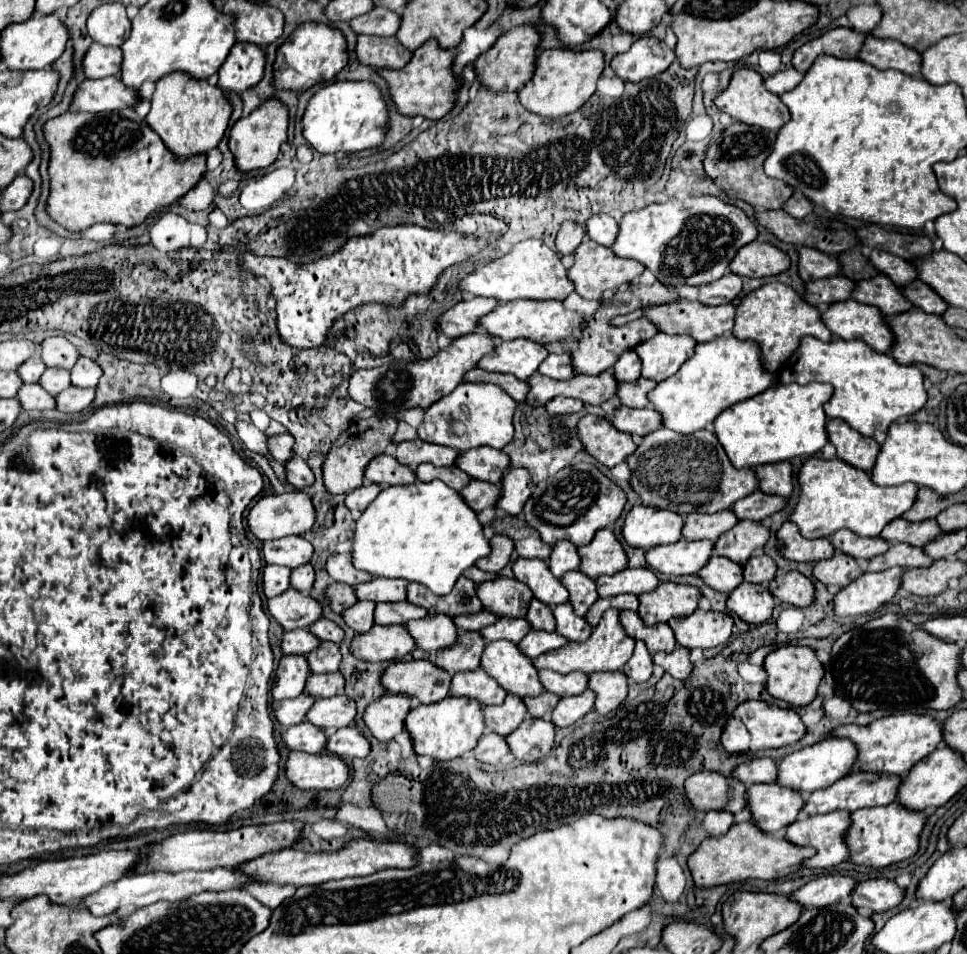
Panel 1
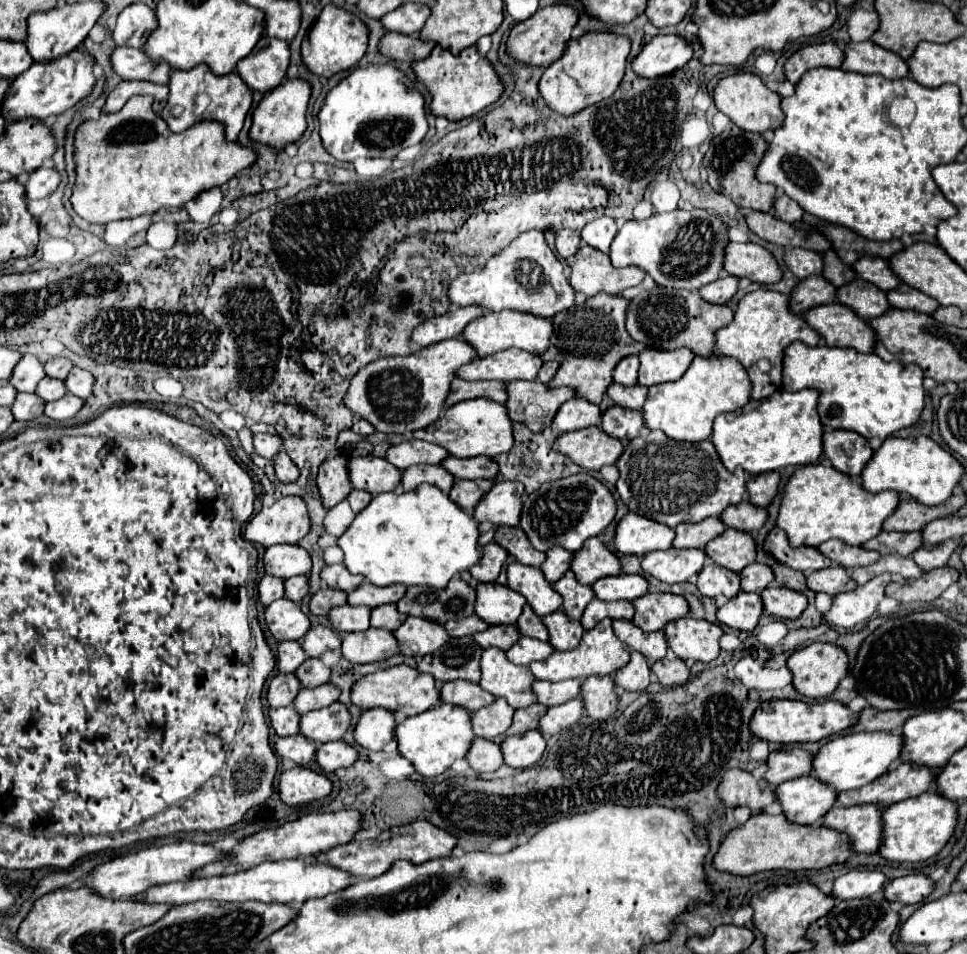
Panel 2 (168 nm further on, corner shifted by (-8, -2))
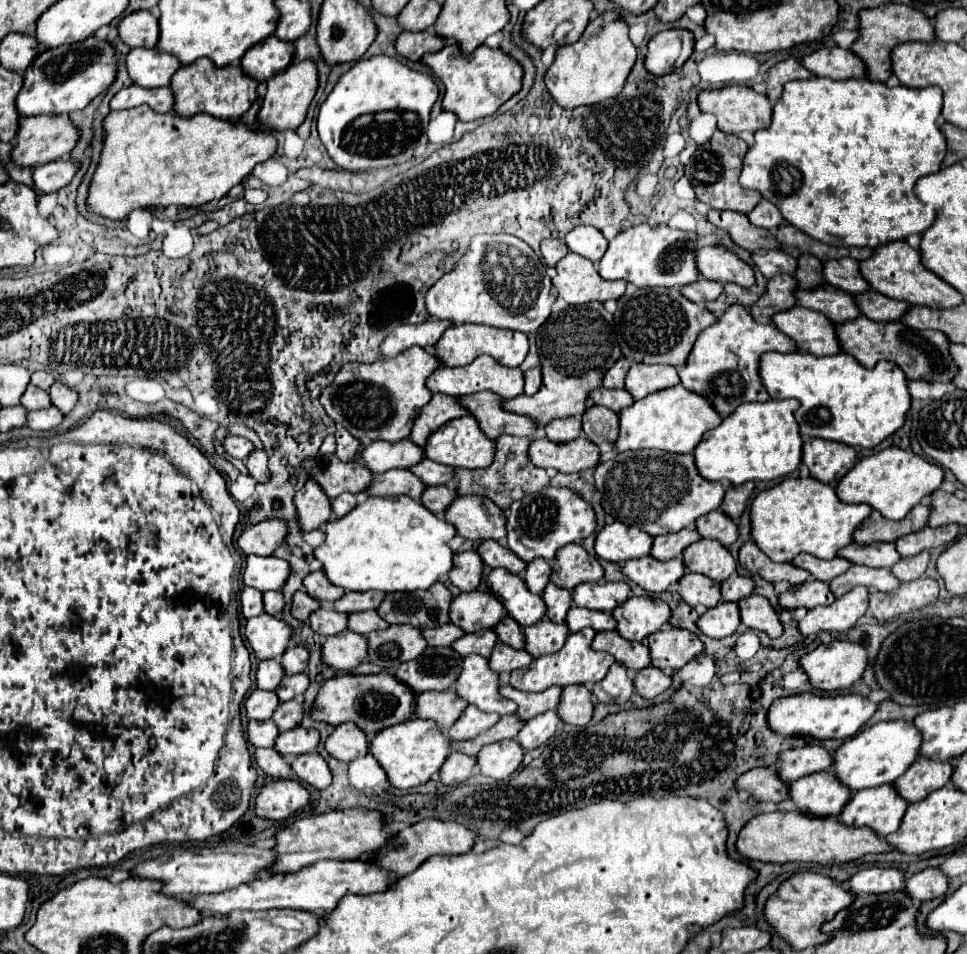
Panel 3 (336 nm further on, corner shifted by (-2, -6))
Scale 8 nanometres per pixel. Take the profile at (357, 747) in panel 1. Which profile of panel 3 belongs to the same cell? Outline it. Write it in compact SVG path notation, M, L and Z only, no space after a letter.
M305 753L295 757L291 761L291 771L313 789L325 789L331 785L331 771L319 753Z

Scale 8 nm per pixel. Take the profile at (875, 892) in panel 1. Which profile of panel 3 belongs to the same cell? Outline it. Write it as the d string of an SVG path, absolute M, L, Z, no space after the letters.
M927 867L913 877L907 879L905 891L909 893L911 899L915 901L929 901L935 897L945 895L949 889L949 879L939 867Z

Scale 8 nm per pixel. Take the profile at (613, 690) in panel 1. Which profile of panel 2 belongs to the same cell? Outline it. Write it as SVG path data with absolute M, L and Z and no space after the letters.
M611 675L587 677L581 687L581 697L585 699L585 713L597 721L611 719L619 705L619 695L615 693Z

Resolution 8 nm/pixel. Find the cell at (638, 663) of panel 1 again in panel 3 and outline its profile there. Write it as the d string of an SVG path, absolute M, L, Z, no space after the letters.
M613 663L609 673L601 681L597 681L591 689L591 693L595 695L597 701L619 703L619 705L629 701L633 691L635 691L633 681L631 681L631 677L627 675L627 669L621 663Z

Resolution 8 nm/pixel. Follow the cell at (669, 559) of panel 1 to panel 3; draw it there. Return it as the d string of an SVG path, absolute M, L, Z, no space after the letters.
M641 557L641 559L625 561L621 573L649 593L663 593L669 589L669 585L677 583L683 577L685 567L679 557L671 561Z

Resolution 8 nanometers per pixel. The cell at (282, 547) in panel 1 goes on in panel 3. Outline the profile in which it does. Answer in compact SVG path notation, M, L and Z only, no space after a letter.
M247 557L247 565L243 571L243 583L247 587L255 587L261 593L271 589L281 589L289 575L289 565L279 557Z

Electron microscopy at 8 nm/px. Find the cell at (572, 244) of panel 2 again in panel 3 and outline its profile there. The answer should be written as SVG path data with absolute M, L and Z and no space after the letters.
M543 239L541 241L541 255L543 255L545 265L555 267L557 261L567 255L567 245L563 239Z

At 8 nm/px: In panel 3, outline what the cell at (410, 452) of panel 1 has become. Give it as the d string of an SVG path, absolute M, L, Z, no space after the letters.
M403 439L399 443L387 443L387 441L375 441L363 447L361 461L371 473L383 473L395 467L409 469L417 465L423 459L423 449L411 443L409 439Z

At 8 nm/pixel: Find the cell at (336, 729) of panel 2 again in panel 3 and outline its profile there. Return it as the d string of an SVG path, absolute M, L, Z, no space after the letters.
M295 727L291 731L281 733L275 739L275 751L279 751L279 755L283 757L297 757L315 751L317 743L319 743L319 731Z

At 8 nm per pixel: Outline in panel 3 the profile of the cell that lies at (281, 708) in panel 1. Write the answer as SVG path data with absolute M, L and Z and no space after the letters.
M271 719L247 723L247 741L253 747L273 747L277 735L279 735L279 731Z

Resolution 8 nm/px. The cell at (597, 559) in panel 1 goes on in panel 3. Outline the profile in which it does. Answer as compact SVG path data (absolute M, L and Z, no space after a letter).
M571 543L557 551L551 573L553 585L573 591L573 587L577 587L579 583L601 581L601 579L603 579L603 567L579 543Z

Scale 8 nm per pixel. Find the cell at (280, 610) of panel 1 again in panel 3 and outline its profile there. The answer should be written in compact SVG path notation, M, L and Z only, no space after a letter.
M261 613L247 621L245 637L259 661L277 659L289 645L291 627L273 615Z

